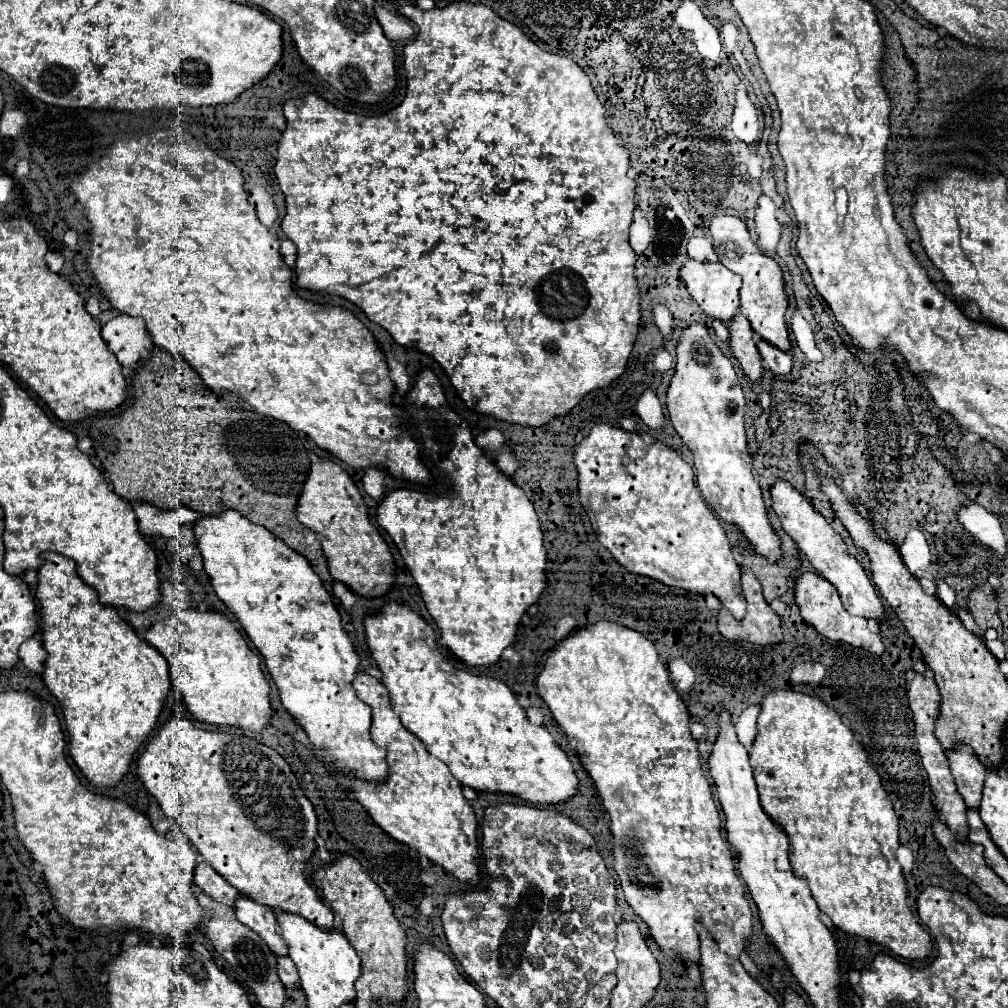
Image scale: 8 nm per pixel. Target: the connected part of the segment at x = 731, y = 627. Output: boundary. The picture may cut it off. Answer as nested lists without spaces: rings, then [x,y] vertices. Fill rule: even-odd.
[[[743,568],[741,584],[743,596],[747,600],[747,616],[743,620],[735,620],[725,608],[721,608],[719,634],[727,640],[745,640],[757,646],[779,644],[783,640],[781,620],[765,602],[761,594],[761,584],[747,568]]]

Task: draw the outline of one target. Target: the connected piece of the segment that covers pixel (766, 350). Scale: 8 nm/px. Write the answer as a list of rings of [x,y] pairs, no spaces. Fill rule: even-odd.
[[[759,340],[757,348],[759,348],[759,354],[763,358],[765,370],[771,370],[773,374],[779,374],[779,376],[787,376],[791,372],[791,356],[787,352],[773,348],[765,340]]]

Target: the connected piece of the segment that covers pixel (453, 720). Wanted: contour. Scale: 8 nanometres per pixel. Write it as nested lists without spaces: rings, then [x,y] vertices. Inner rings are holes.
[[[389,602],[379,614],[365,618],[365,632],[371,654],[383,672],[383,684],[389,690],[393,710],[399,714],[403,726],[425,744],[429,754],[449,766],[461,786],[477,792],[513,794],[539,806],[561,804],[577,794],[579,780],[567,754],[555,744],[553,736],[543,726],[531,726],[525,710],[517,704],[515,694],[501,680],[457,670],[443,654],[439,654],[435,632],[419,614],[403,604]]]

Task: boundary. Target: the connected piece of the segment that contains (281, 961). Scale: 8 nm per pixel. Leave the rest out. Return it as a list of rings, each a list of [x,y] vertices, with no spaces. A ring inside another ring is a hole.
[[[277,958],[277,972],[287,988],[299,988],[299,974],[289,958]]]

